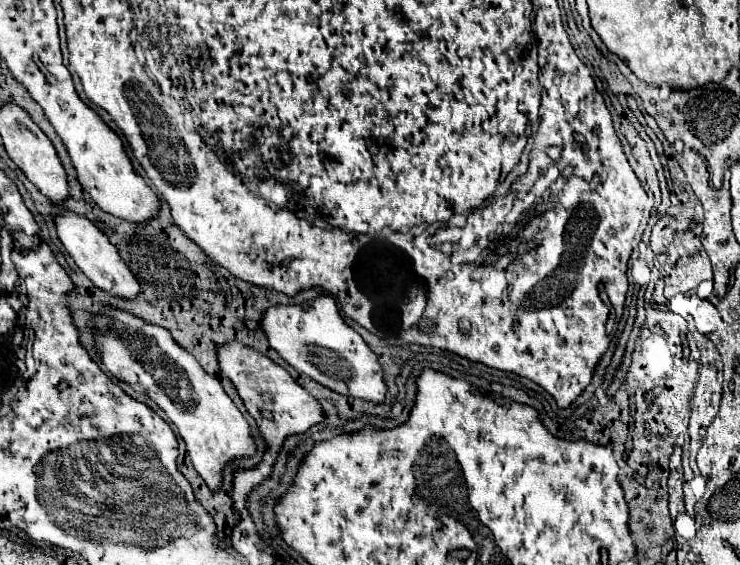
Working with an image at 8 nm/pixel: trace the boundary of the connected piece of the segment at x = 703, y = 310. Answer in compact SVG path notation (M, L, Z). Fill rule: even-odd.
M693 295L690 297L690 306L691 316L701 334L708 335L718 329L722 319L718 309L710 301Z

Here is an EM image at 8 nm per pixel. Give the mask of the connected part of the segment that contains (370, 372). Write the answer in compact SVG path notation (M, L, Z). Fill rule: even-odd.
M318 295L302 305L268 307L264 319L260 319L260 329L270 347L276 349L278 355L298 373L304 373L324 387L348 397L352 395L374 403L384 401L386 385L378 357L370 351L364 339L344 323L336 301L330 295Z

